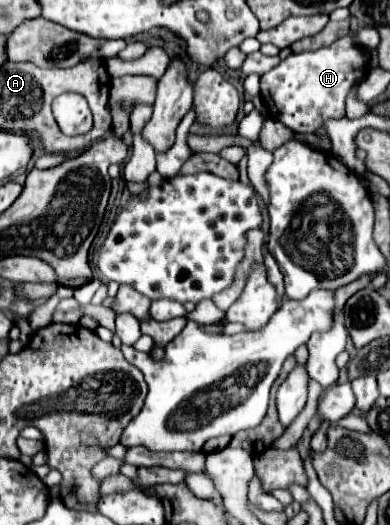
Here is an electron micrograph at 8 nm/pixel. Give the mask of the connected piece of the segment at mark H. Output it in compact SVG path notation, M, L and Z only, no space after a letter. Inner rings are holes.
M350 29L348 35L340 37L334 41L330 47L322 47L316 51L304 51L304 53L292 53L284 61L280 61L274 69L266 71L260 77L260 87L262 87L262 101L272 119L278 119L282 125L296 133L314 133L326 119L330 117L344 117L344 101L352 87L362 83L362 79L368 73L368 57L364 47L358 45L356 41L356 31Z

